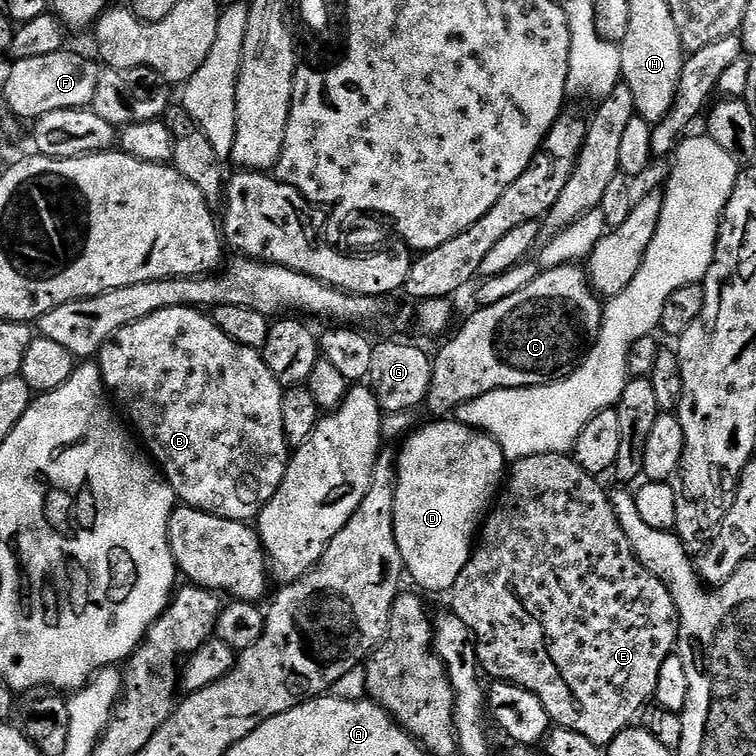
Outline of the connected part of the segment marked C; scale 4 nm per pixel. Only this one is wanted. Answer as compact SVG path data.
M579 263L543 269L530 286L518 290L518 294L510 294L510 298L502 298L502 302L494 302L494 306L476 310L460 329L455 329L457 332L453 340L443 341L445 344L441 346L440 353L435 353L432 362L426 408L433 412L433 417L440 418L461 404L494 390L533 388L562 380L580 365L592 349L603 321L604 304L589 284L587 271Z

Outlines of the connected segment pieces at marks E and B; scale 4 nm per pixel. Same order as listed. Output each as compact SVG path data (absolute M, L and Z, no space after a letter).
M573 458L568 463L568 504L560 506L560 502L552 502L550 508L546 508L544 512L544 504L542 508L538 508L536 504L530 506L530 502L522 502L524 506L520 506L520 502L502 502L497 499L483 521L482 531L471 558L466 562L462 574L458 574L458 582L454 582L450 590L450 608L472 631L477 661L487 675L489 672L493 676L493 681L516 684L527 692L533 692L542 702L542 706L546 706L548 719L553 725L569 728L590 738L590 742L607 746L615 736L622 734L622 730L633 727L635 720L632 719L636 715L637 719L645 711L649 701L655 697L662 664L668 656L673 655L675 648L672 647L675 644L677 647L678 644L680 613L676 611L672 591L655 574L646 570L646 566L642 566L642 562L634 554L632 544L614 514L612 497L607 491L604 493L600 483L597 477L582 470L582 466L578 466L578 462Z
M171 308L158 310L158 314L150 314L150 318L142 318L142 322L122 326L122 330L118 330L118 334L114 334L114 338L105 342L100 349L98 363L100 372L104 376L104 387L114 397L115 403L119 405L122 412L124 407L123 415L125 417L128 415L132 419L131 427L138 433L151 459L162 469L164 479L176 491L176 499L181 505L197 508L206 514L214 514L218 518L227 520L252 522L259 517L266 502L270 502L278 486L282 486L282 478L288 469L290 449L286 442L286 434L282 430L282 398L285 389L274 378L274 374L270 374L263 355L257 349L242 346L234 342L234 338L222 334L222 330L218 330L218 326L207 311L199 308Z

